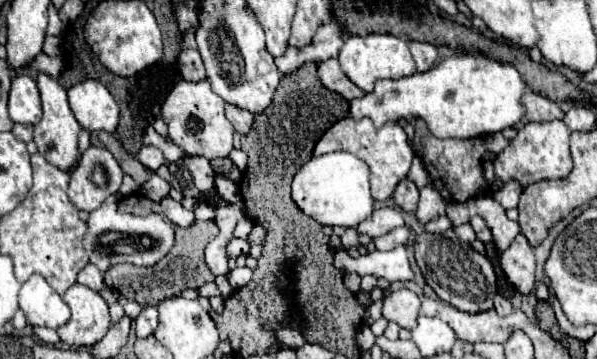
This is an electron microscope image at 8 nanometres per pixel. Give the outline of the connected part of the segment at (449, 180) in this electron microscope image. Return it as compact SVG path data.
M416 120L414 124L416 134L414 134L414 150L420 156L424 168L430 172L432 182L438 186L438 192L442 194L442 198L446 202L466 202L470 198L476 198L480 194L494 194L498 192L504 182L500 178L494 178L492 182L488 182L484 178L482 172L482 164L484 164L484 156L490 152L494 156L498 156L508 144L510 140L502 134L488 134L486 138L468 138L468 140L458 140L458 138L448 138L448 140L440 140L434 138L428 132L428 126L424 120Z

